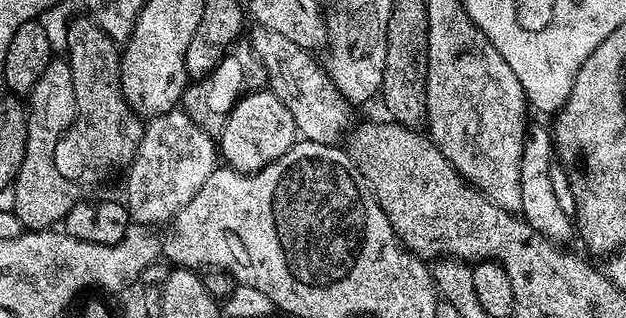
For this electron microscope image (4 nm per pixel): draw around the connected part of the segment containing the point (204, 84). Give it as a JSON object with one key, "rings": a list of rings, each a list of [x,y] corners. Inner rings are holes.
{"rings":[[[239,43],[226,53],[221,63],[217,63],[217,67],[213,67],[208,77],[188,84],[183,93],[181,108],[189,115],[189,119],[193,119],[193,123],[197,123],[210,137],[218,138],[225,127],[225,119],[238,101],[247,93],[260,92],[266,83],[267,76],[261,59],[251,49],[250,44]]]}

